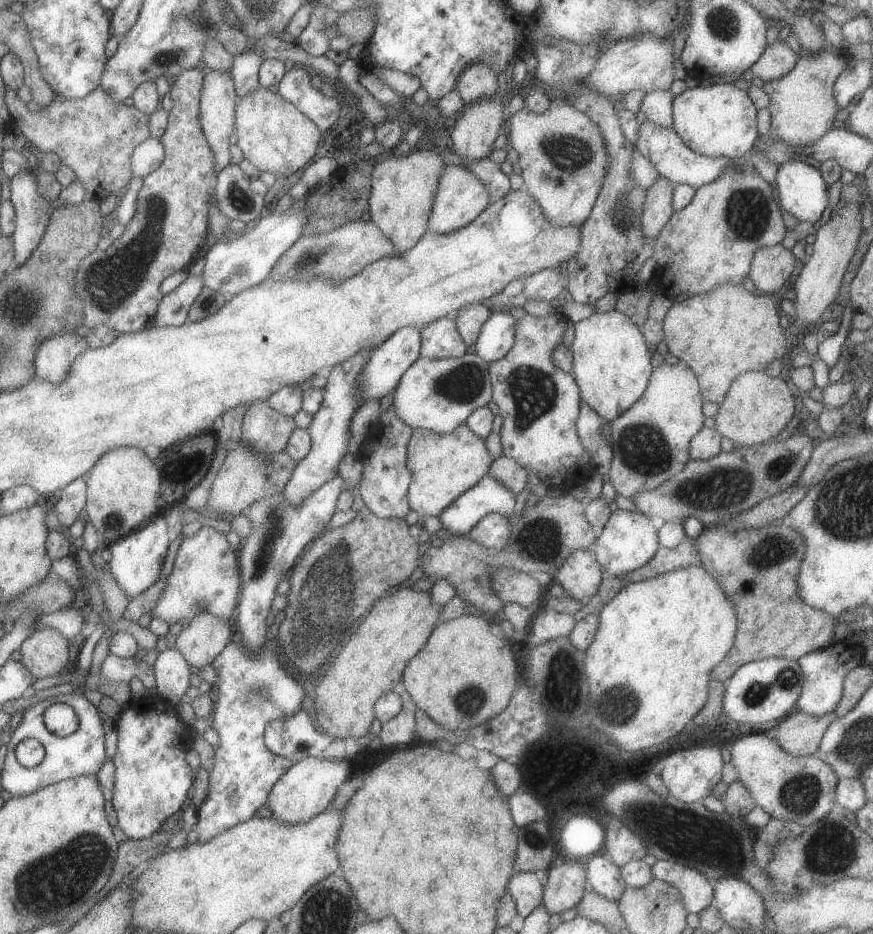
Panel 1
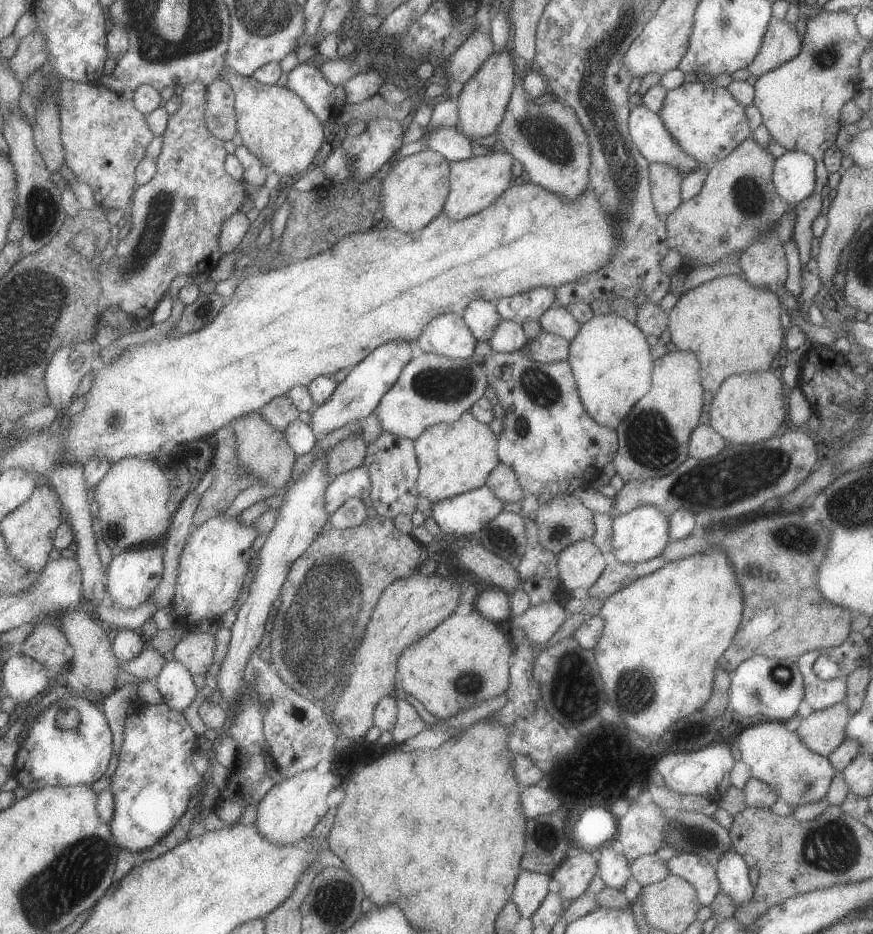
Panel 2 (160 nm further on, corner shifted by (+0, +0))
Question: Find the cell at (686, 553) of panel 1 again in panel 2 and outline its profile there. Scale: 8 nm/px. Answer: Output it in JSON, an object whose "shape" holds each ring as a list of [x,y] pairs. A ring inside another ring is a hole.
{"shape":[[[659,556],[638,563],[622,563],[615,558],[608,558],[599,578],[584,593],[589,597],[605,599],[610,594],[621,590],[638,578],[651,574],[666,562]]]}

